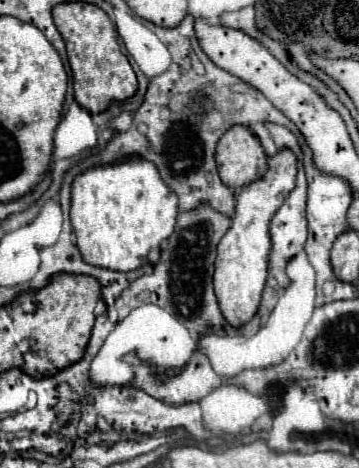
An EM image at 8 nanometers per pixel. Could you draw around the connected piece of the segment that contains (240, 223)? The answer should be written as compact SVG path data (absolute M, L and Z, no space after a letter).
M282 148L280 152L268 158L266 174L240 188L236 196L236 214L232 218L232 226L218 244L216 272L214 272L214 290L220 302L220 310L232 326L246 324L260 306L262 288L268 276L268 250L270 250L268 224L274 212L284 202L284 198L288 196L288 192L294 188L296 174L298 174L296 154L290 148Z

